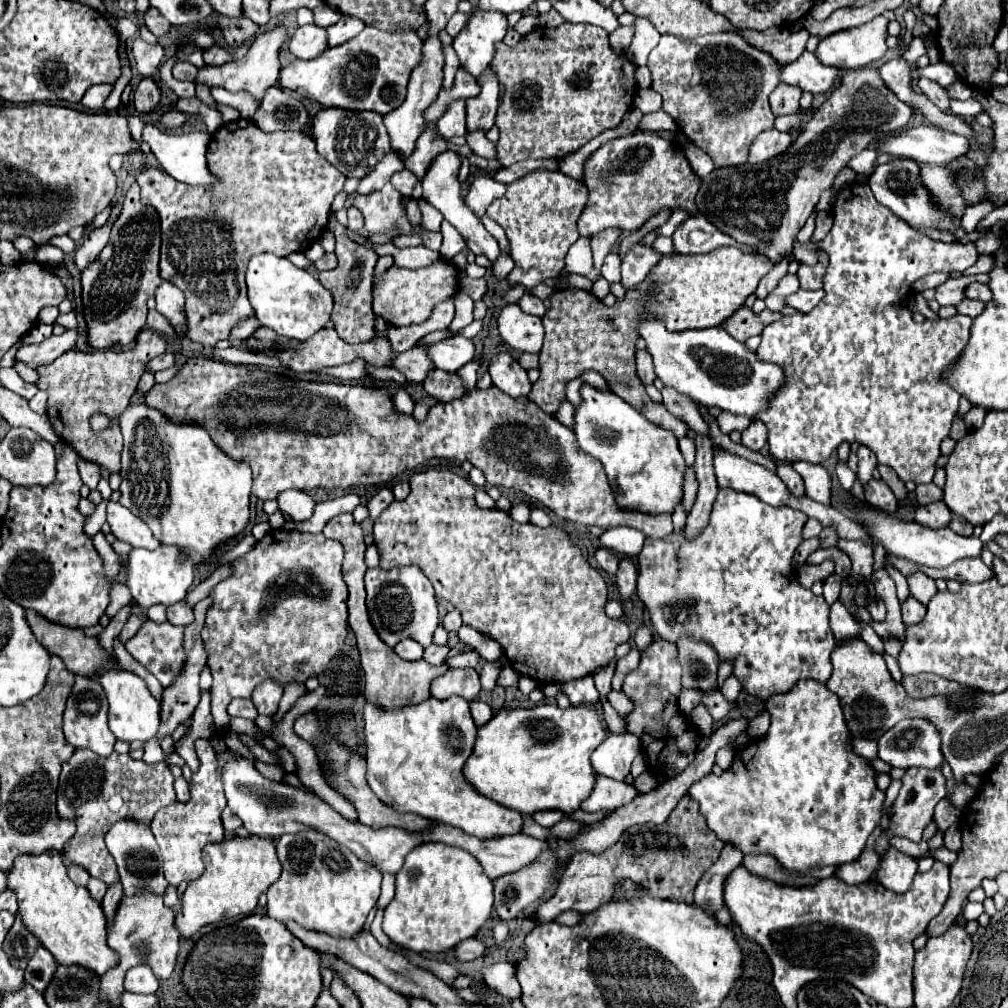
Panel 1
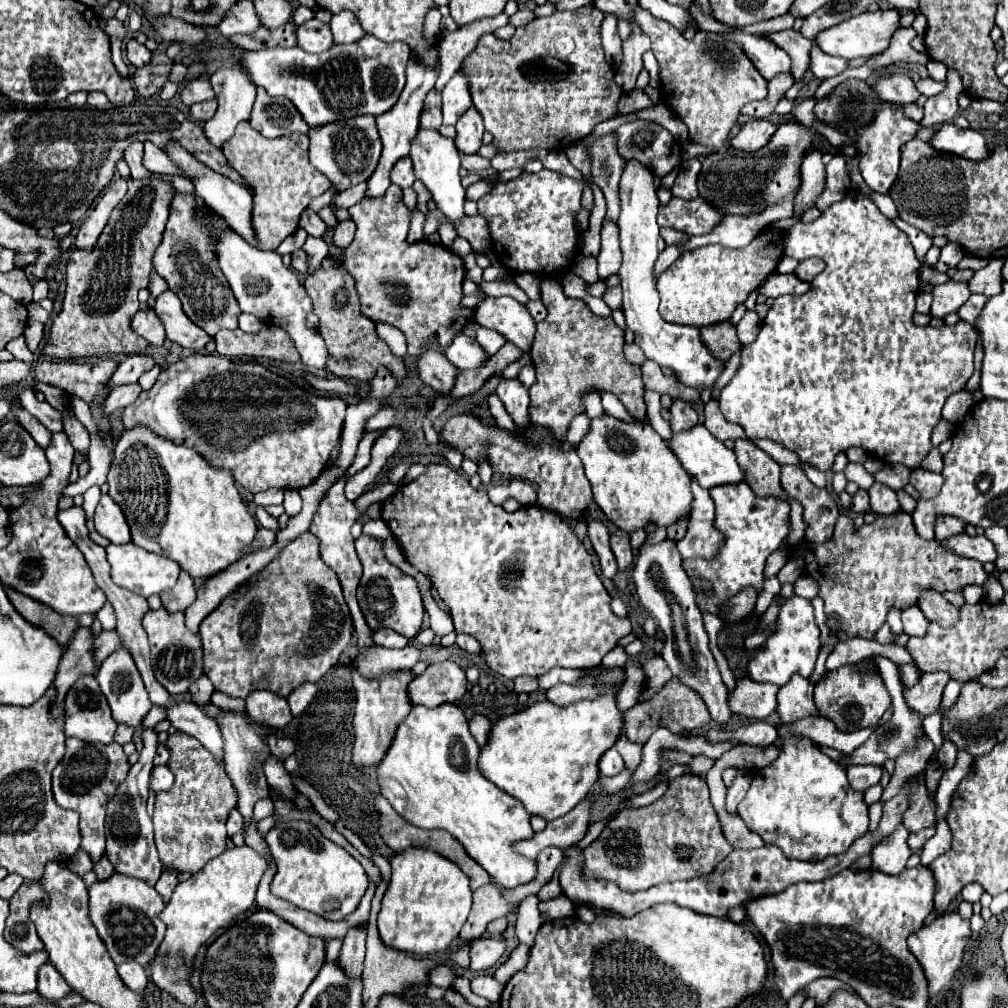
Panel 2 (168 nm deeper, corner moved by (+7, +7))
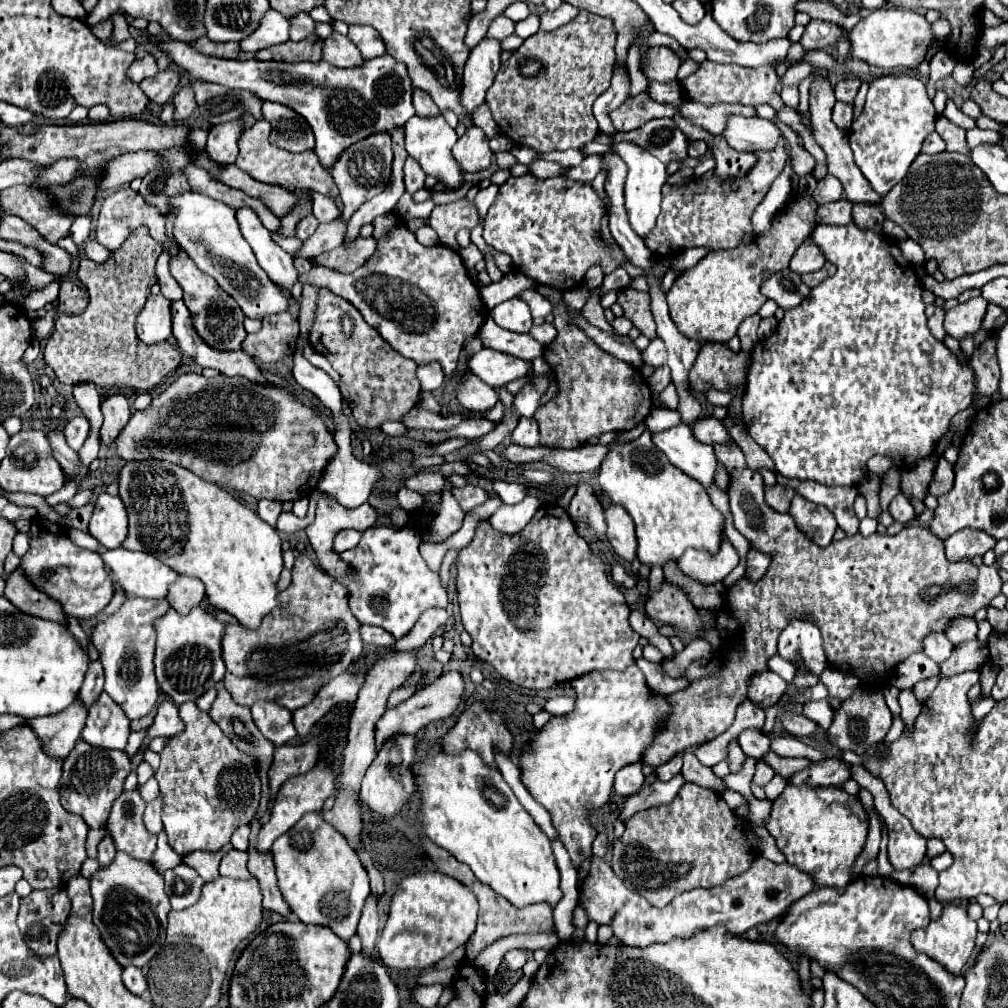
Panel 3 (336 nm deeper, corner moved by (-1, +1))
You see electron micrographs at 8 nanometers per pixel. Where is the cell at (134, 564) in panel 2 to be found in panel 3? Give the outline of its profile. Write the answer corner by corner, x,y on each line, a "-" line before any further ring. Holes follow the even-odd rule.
123,547
103,553
103,561
131,597
165,599
167,587
177,581
177,573
149,553
135,553

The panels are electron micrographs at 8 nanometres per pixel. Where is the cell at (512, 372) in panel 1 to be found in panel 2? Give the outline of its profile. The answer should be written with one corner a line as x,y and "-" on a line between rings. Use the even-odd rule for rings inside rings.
509,379
509,381
499,381
497,395
503,401
511,419
515,421
515,425
517,427
527,427
529,425
529,415
527,415
529,393
527,393
527,389
519,387
517,379

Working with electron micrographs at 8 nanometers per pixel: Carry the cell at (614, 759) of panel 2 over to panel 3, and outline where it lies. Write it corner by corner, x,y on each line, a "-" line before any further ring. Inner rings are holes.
631,763
631,765
625,765
617,771
615,787
613,787
615,795
629,797
629,795
635,795
641,789
641,785
645,781
645,777
641,773
641,767
643,767
641,763

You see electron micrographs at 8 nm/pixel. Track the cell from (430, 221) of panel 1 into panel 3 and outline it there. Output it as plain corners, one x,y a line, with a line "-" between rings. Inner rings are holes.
393,211
373,219
373,239
377,241
375,255
371,259
367,259
353,273
341,273
331,267
313,267
309,273
301,275
299,281
303,285
315,283
319,287
327,287
333,293
345,297
361,311
365,321
371,327
375,327
381,333
381,337
393,349
397,349
403,357
413,359
417,365
437,361
443,365
445,379
451,379
451,375
455,373
459,355
463,351
463,343
481,329
481,325
485,323
485,317
487,317
487,313
483,313
485,307
481,305
479,289
469,279
463,259
459,257
457,251
444,245
439,244
435,247
421,245
415,239
415,235
407,229
403,219

